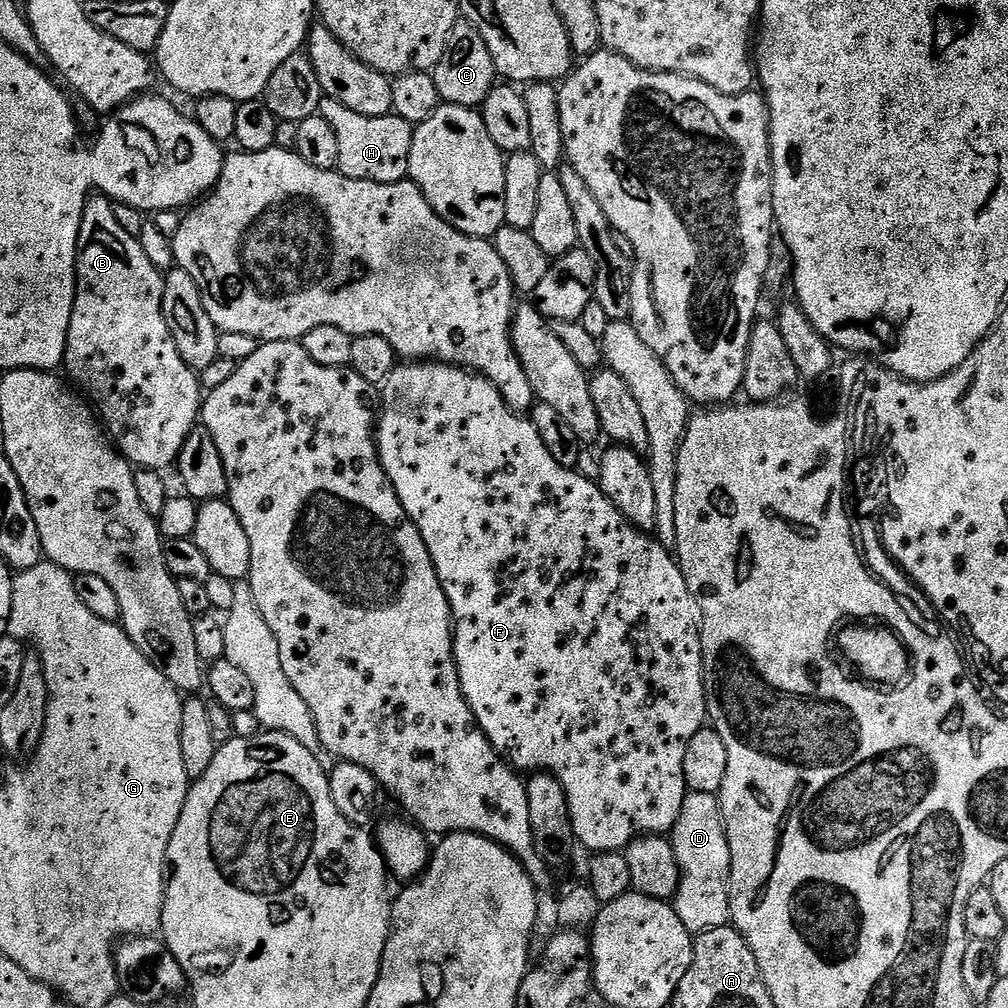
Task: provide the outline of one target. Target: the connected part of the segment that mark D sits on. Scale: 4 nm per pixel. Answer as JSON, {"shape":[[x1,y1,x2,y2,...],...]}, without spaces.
{"shape":[[688,792,678,814,678,822,670,833,674,858,680,867,680,885,674,897,674,907,682,926,693,934,729,927,730,846,724,833,720,813,720,797,714,792]]}

